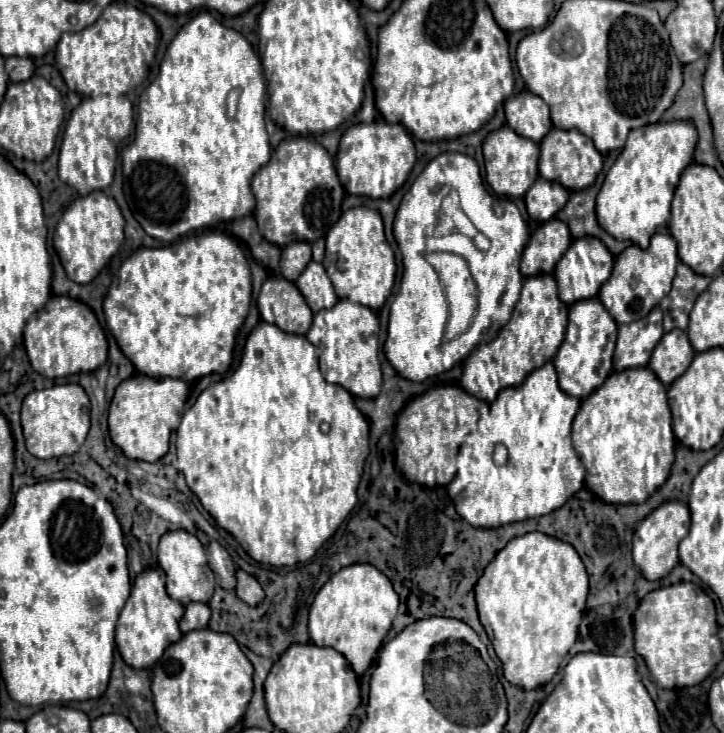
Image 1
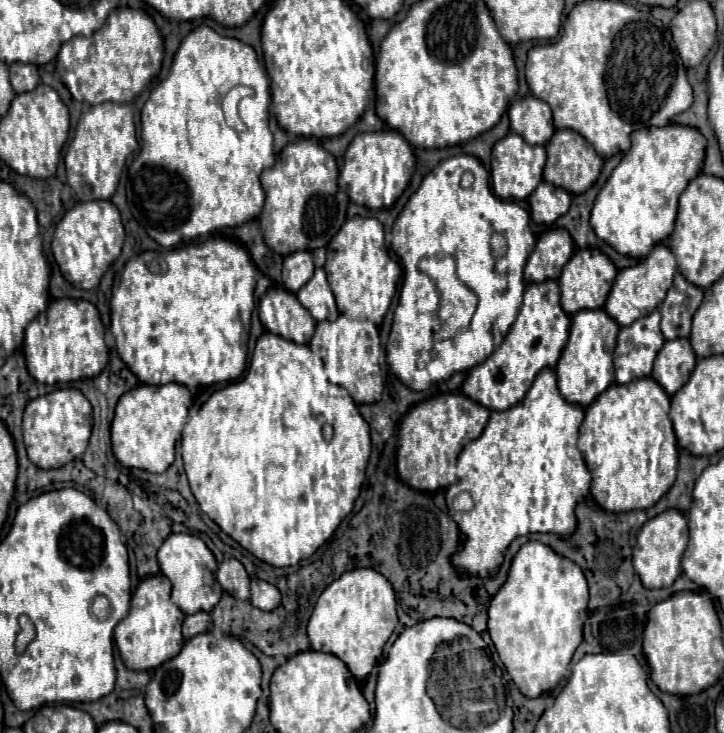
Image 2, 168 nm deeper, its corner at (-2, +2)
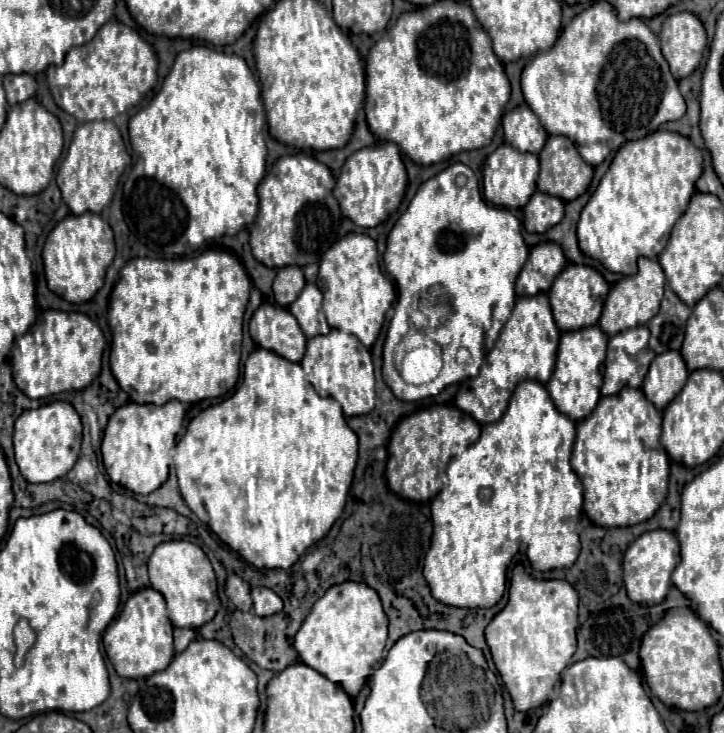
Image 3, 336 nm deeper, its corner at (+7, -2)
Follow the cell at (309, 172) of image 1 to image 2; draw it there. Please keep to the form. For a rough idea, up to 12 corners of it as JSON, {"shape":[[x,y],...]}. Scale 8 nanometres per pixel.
{"shape":[[293,141],[261,175],[259,225],[285,257],[329,245],[349,197],[335,157]]}

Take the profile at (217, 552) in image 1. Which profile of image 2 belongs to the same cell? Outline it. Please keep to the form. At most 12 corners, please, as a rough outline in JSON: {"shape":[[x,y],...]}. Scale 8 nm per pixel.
{"shape":[[237,559],[223,561],[217,581],[235,599],[249,599],[249,575]]}

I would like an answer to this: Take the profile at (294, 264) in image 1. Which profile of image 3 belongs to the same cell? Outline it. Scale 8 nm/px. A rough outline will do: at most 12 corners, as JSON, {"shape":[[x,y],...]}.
{"shape":[[280,267],[274,279],[276,303],[288,307],[306,279],[302,267]]}

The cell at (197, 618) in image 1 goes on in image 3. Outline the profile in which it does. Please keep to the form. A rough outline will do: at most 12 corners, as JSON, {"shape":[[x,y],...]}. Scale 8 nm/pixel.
{"shape":[[192,627],[174,629],[174,649],[184,651],[196,639]]}

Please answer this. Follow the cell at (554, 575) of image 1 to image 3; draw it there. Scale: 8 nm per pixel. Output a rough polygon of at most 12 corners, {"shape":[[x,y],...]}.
{"shape":[[518,563],[486,643],[516,711],[576,651],[578,595]]}

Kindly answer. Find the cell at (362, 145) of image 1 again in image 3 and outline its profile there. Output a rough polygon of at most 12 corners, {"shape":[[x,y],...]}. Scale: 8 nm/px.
{"shape":[[396,143],[352,153],[334,195],[374,227],[398,209],[406,167]]}

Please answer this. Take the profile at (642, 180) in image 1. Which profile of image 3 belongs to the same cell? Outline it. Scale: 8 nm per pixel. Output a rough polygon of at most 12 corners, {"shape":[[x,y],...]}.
{"shape":[[680,133],[624,143],[582,209],[580,249],[634,275],[702,173]]}

